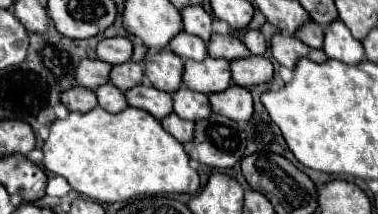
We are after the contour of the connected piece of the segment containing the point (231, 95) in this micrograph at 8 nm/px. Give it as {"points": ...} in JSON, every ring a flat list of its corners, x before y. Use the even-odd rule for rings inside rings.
{"points":[[231,85,229,89,221,93,211,93,209,103,211,103,213,113,219,113,235,121,247,121,253,115,251,93,239,85]]}

